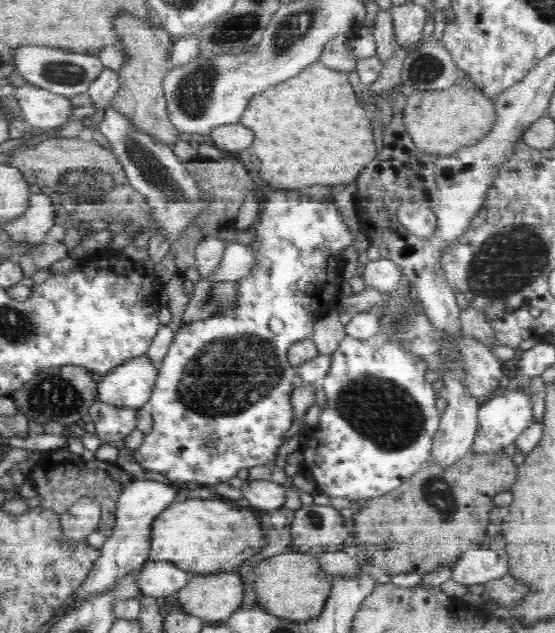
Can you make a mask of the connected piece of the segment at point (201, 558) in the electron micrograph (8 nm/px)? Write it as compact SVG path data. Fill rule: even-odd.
M217 497L210 499L185 499L173 502L161 515L155 519L151 529L151 551L147 555L148 561L165 560L173 562L191 575L215 574L233 572L238 566L265 545L265 532L261 528L259 519L251 509L245 509L245 503L239 507L233 501L217 501Z

